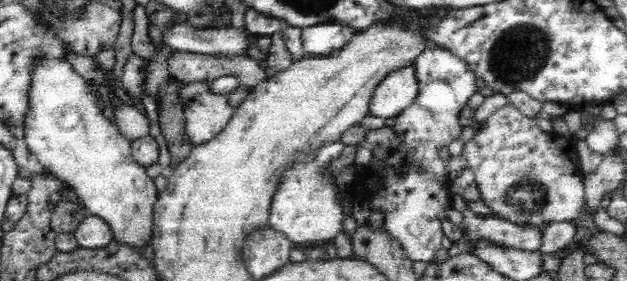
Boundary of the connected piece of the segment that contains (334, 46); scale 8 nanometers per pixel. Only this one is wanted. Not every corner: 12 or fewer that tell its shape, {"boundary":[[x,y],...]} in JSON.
{"boundary":[[343,24],[305,27],[309,56],[331,58],[353,37]]}

